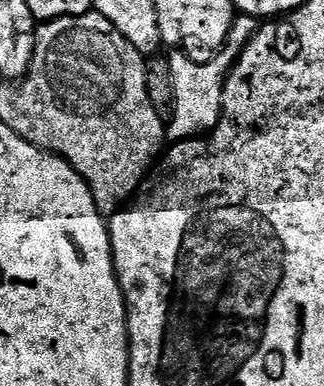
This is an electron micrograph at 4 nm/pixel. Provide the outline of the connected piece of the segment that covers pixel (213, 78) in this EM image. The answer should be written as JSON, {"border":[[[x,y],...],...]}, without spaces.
{"border":[[[176,50],[170,56],[168,65],[174,78],[174,110],[166,124],[166,136],[169,141],[179,142],[203,137],[212,131],[219,122],[224,111],[224,81],[234,63],[233,57],[216,54],[213,60],[205,64],[195,64],[188,56],[183,56],[183,51]]]}

